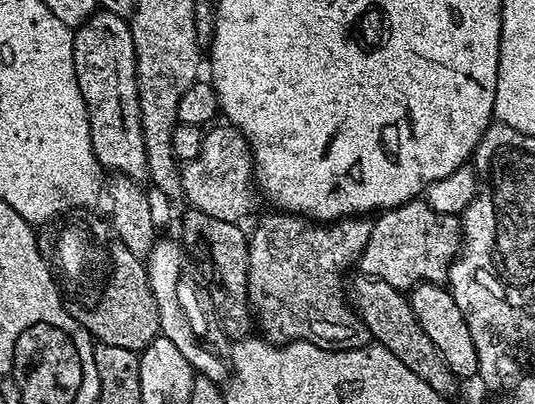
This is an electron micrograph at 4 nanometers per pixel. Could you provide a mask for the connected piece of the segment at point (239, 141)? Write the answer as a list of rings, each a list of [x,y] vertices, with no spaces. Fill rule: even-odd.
[[[228,122],[222,125],[222,128],[213,126],[205,132],[203,150],[182,167],[181,190],[184,199],[189,199],[188,207],[203,210],[203,214],[211,214],[211,218],[219,218],[222,222],[241,224],[259,201],[255,191],[253,151],[239,129]]]

